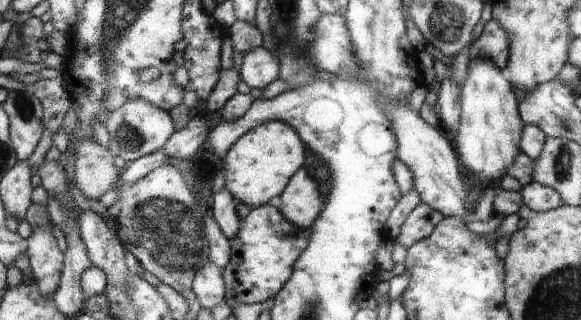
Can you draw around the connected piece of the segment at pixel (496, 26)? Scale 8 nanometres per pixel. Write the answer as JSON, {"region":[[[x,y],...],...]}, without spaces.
{"region":[[[490,20],[488,24],[485,24],[481,35],[471,43],[469,58],[470,62],[480,59],[488,60],[502,71],[509,62],[511,52],[512,43],[509,31],[501,25],[501,22]]]}

